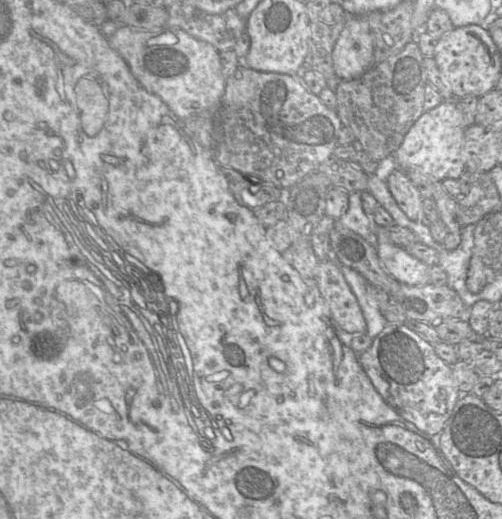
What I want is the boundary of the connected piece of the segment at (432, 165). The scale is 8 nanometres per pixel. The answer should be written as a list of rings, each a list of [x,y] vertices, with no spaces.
[[[454,99],[444,100],[435,108],[424,112],[405,135],[394,154],[397,169],[418,172],[432,183],[441,183],[445,179],[459,180],[467,170],[462,158],[464,130],[464,122]]]

